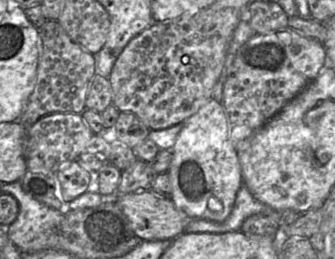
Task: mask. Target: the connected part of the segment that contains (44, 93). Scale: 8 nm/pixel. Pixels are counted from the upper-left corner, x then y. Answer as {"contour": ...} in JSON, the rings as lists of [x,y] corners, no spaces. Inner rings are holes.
{"contour":[[[47,20],[39,28],[41,55],[37,79],[27,106],[17,120],[26,129],[52,113],[82,114],[91,80],[95,74],[93,54],[73,42],[58,21]]]}

